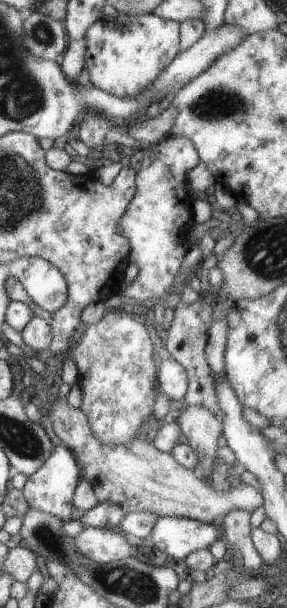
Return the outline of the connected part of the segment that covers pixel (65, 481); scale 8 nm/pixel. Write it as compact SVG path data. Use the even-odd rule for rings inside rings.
M53 444L47 459L27 476L21 488L22 496L24 496L28 507L53 514L61 518L63 522L70 521L76 512L71 503L72 494L80 481L78 478L82 477L81 474L71 450Z

